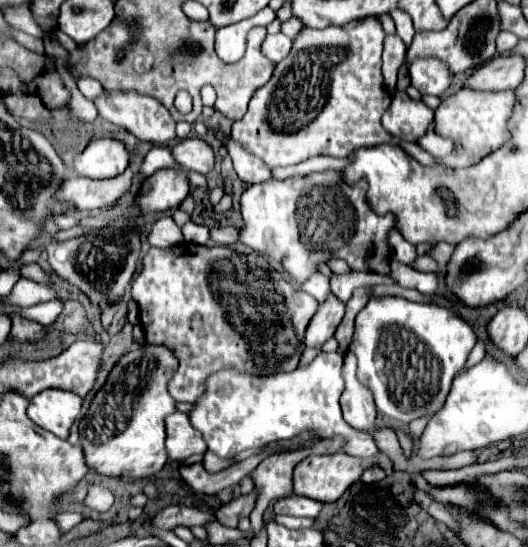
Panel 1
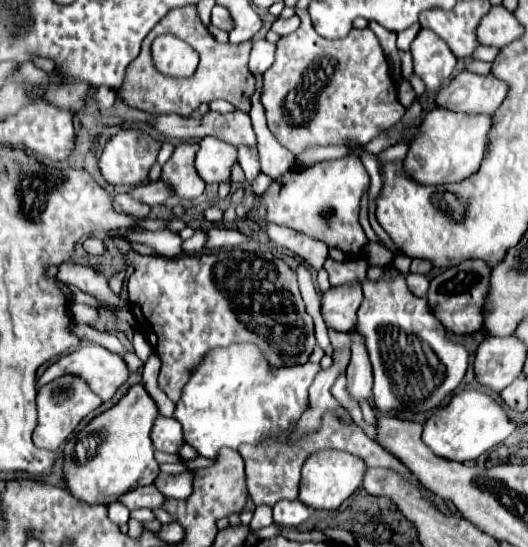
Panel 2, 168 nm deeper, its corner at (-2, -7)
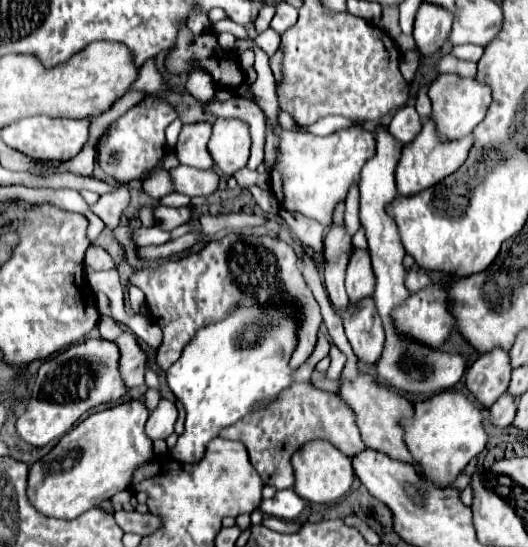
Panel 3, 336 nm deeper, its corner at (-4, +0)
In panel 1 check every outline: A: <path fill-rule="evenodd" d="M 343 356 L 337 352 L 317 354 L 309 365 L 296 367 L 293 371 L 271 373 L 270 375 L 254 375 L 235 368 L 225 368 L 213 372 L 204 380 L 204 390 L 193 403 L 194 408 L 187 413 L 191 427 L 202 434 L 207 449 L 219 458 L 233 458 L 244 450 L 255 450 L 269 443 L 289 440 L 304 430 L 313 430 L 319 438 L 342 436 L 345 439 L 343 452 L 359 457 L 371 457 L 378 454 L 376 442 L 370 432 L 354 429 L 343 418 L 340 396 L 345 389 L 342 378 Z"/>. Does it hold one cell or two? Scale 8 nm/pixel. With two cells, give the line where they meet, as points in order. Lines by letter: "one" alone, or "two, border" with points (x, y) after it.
A: one

